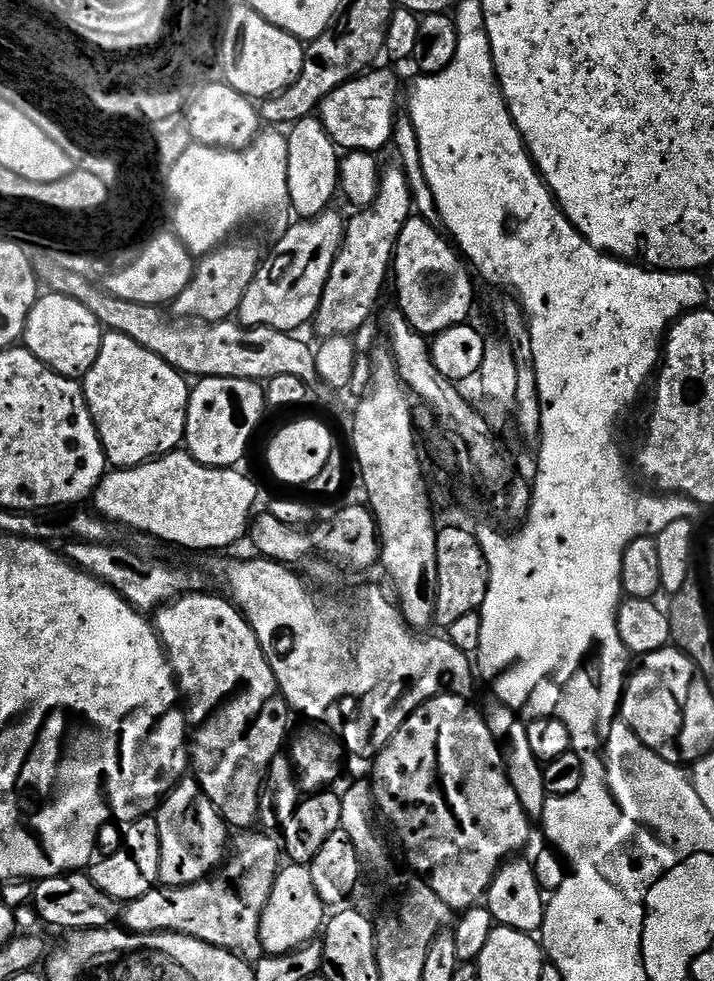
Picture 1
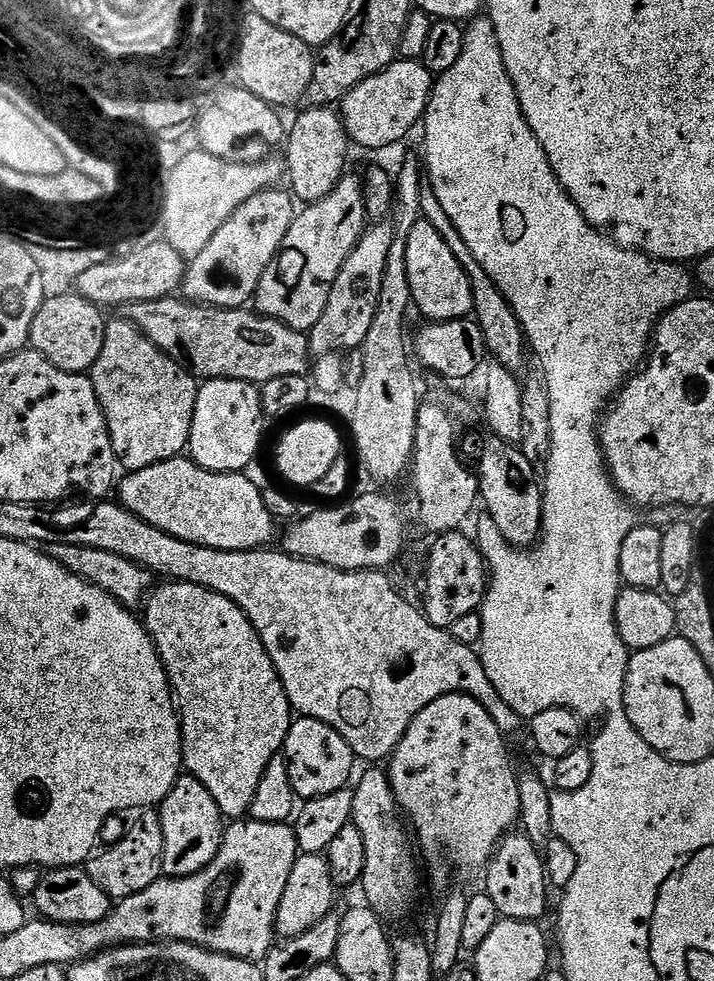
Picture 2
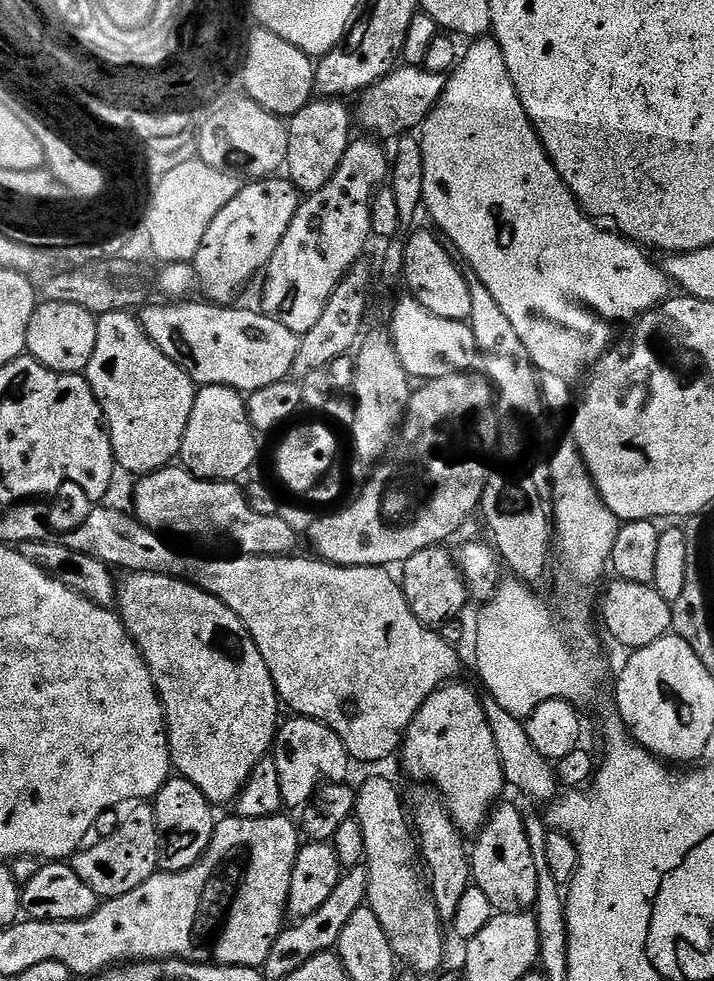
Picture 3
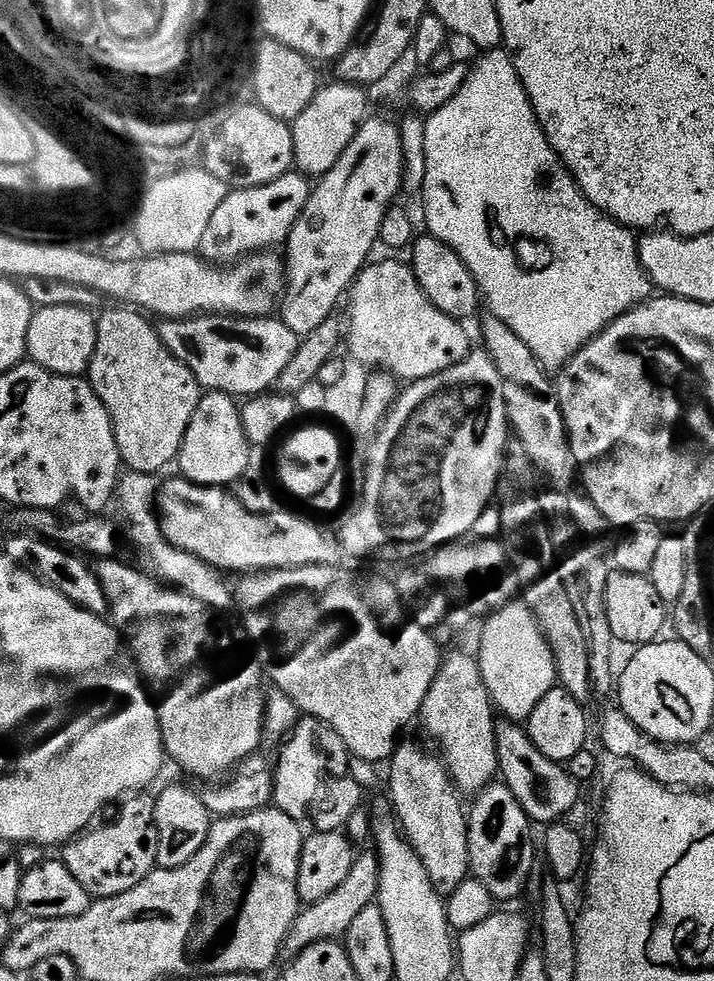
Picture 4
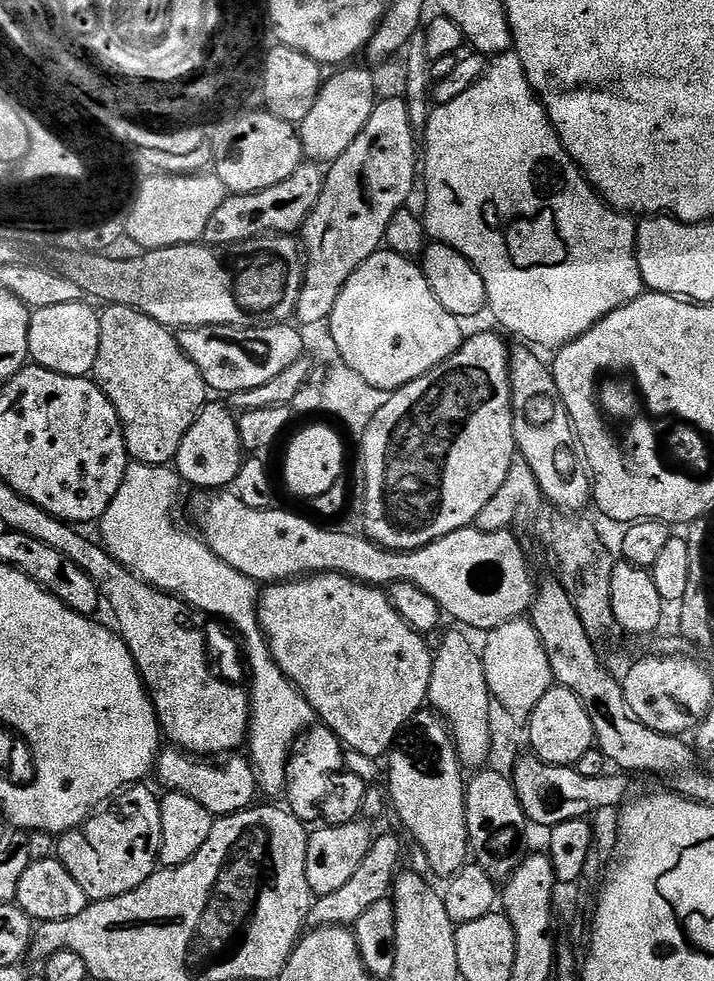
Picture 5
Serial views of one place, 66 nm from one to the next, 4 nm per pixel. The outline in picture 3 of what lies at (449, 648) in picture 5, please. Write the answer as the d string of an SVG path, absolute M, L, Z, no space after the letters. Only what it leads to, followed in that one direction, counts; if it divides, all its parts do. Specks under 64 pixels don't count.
M449 682L444 687L437 688L436 693L421 706L402 737L402 756L404 752L404 768L414 779L429 780L437 788L435 791L442 797L459 831L464 834L476 834L484 827L488 813L501 799L500 791L506 788L506 781L498 748L495 746L487 714L484 712L484 704L466 685L460 683Z

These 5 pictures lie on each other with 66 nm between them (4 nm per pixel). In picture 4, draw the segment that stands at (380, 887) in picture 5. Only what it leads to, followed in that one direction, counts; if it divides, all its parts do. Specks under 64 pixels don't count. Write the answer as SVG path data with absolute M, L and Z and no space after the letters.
M368 850L364 853L361 851L350 866L350 874L346 874L346 882L342 882L342 886L338 886L338 890L326 894L326 898L322 898L318 902L301 907L294 926L280 951L280 960L284 962L294 961L307 948L323 940L339 941L350 930L354 918L358 918L358 914L362 914L362 910L376 900L379 889L380 858L375 851Z

